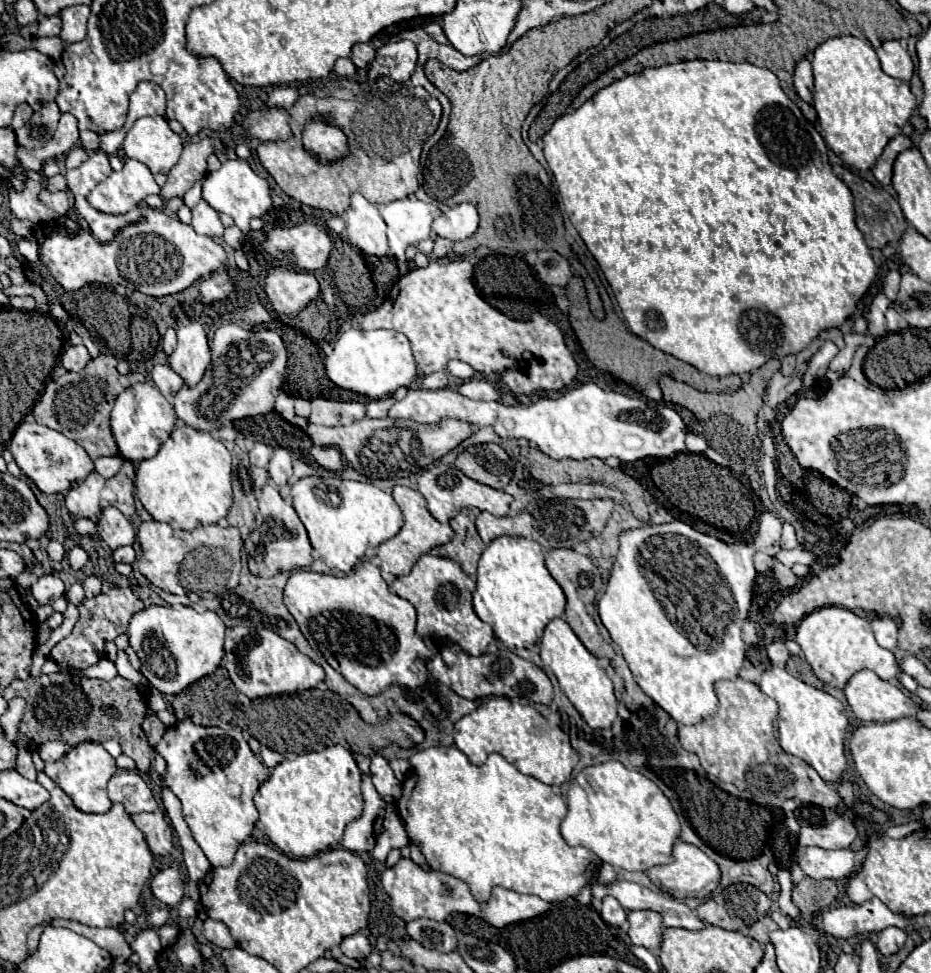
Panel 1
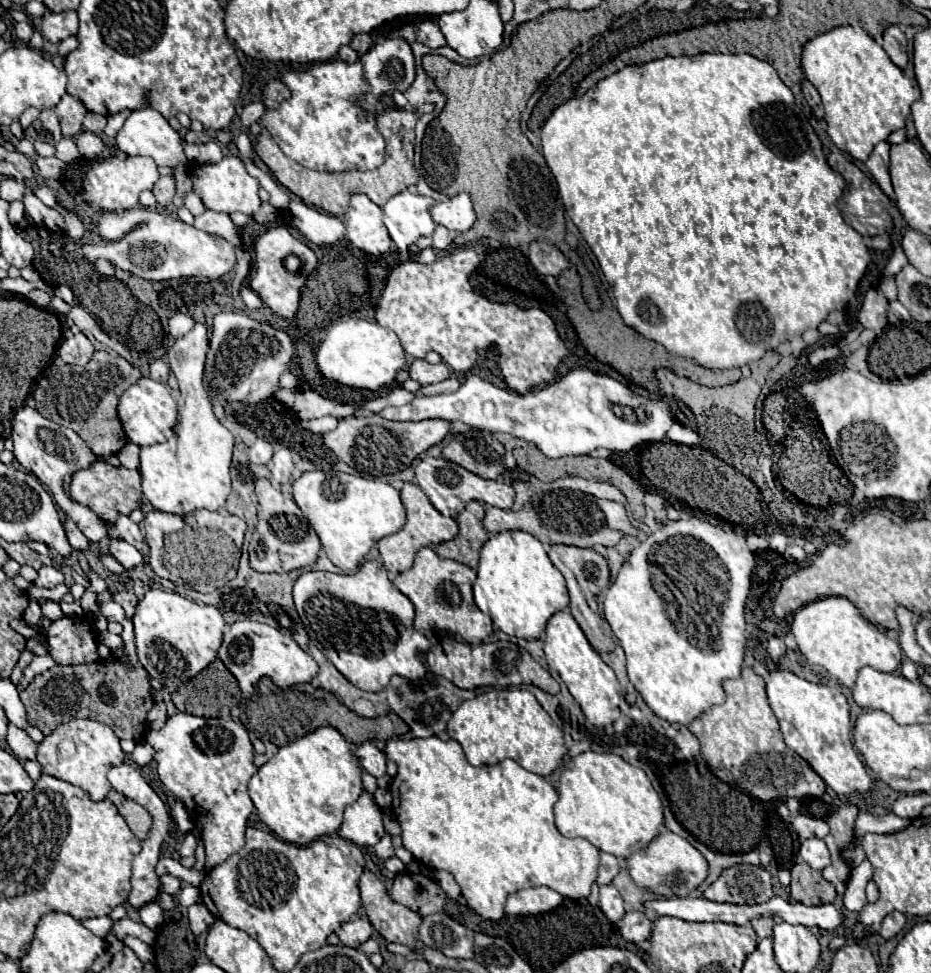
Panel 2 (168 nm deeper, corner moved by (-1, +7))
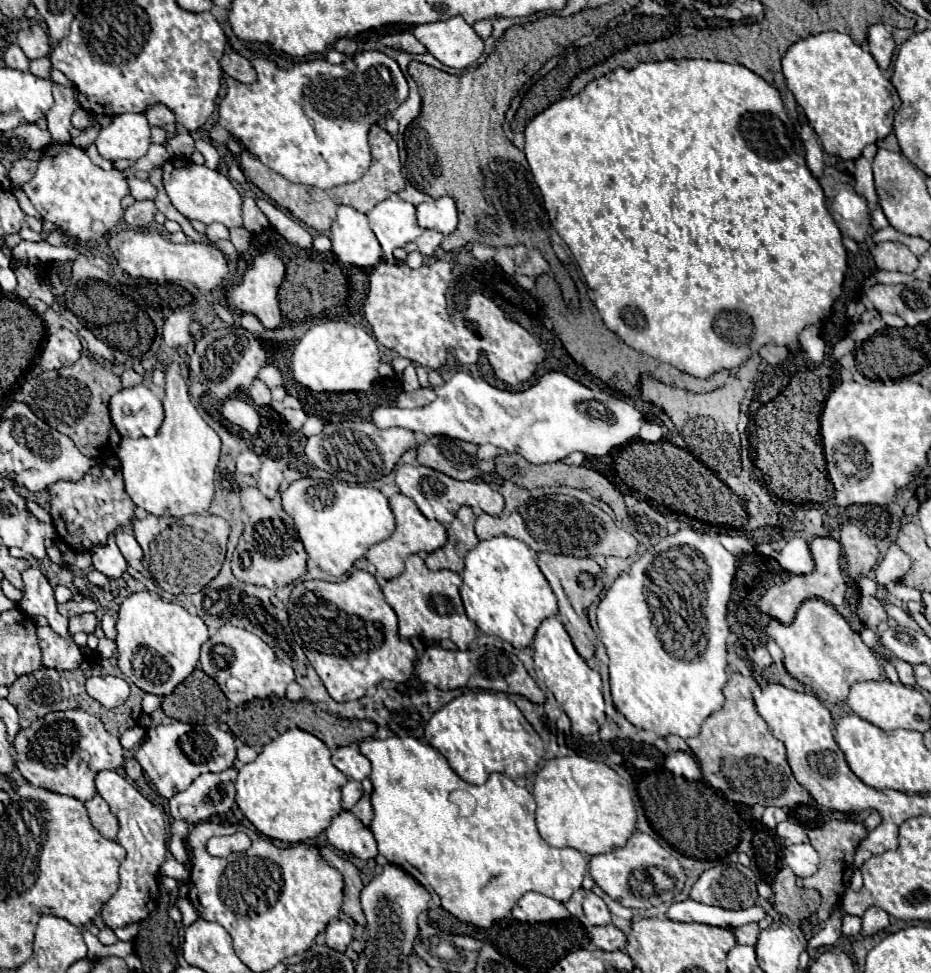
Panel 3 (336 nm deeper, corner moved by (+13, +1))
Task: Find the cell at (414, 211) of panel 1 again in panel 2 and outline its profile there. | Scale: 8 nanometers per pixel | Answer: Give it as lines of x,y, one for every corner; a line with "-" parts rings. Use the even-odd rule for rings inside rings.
402,191
394,195
384,207
384,225
392,241
396,243
400,262
410,259
409,246
424,235
432,235
436,223
430,217
430,209
436,201
424,195

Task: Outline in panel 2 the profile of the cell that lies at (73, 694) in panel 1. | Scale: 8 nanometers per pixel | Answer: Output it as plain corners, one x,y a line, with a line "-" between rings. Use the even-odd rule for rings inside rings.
120,659
116,661
94,661
84,665
54,665
42,675
36,675
32,683
20,693
22,703
28,711
28,721
38,727
44,735
54,731
58,723
66,723
76,717
98,719
112,727
120,739
140,741
146,723
146,699
150,697
150,679
146,671
128,669

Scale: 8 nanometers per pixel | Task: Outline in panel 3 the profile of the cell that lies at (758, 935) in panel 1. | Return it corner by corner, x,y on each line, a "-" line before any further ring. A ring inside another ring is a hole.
748,923
748,925
742,925
742,927
734,929
736,941
738,941
740,945
756,945
758,933
760,933
760,927
758,927
758,923

